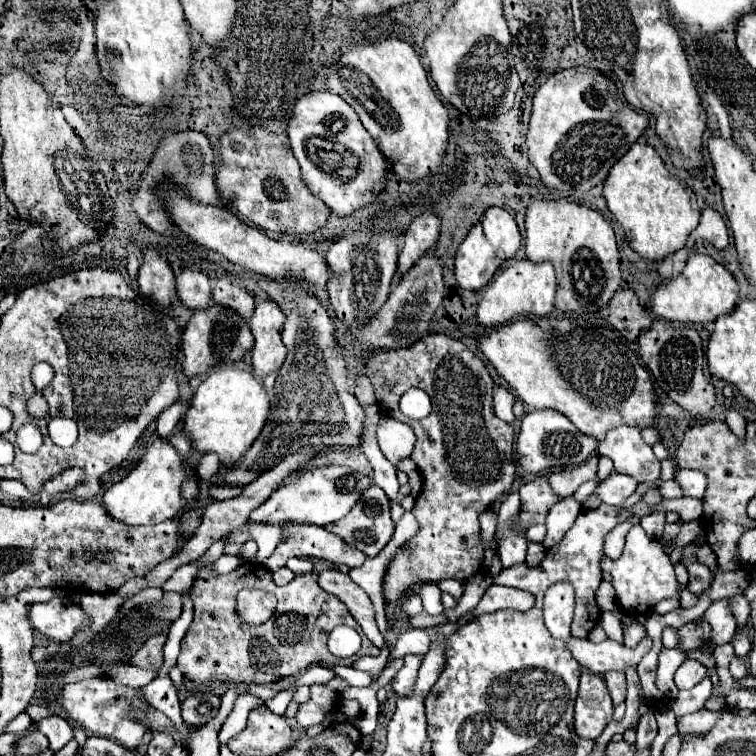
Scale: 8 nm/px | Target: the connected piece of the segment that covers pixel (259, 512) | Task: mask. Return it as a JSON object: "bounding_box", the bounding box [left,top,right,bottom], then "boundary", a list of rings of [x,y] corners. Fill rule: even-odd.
{"bounding_box":[248,466,372,526],"boundary":[[[326,466],[304,474],[300,472],[298,476],[290,478],[288,486],[282,486],[262,506],[252,510],[248,522],[282,524],[284,520],[296,520],[296,522],[326,526],[344,518],[362,498],[362,492],[368,490],[368,486],[372,486],[372,480],[366,474],[348,470],[346,466]]]}

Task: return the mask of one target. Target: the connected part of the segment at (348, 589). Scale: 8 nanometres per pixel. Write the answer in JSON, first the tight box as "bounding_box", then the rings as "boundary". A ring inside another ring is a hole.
{"bounding_box":[318,570,384,648],"boundary":[[[324,570],[318,576],[318,584],[320,588],[324,588],[328,594],[338,596],[350,610],[350,614],[354,616],[354,620],[362,626],[366,638],[376,646],[376,648],[384,648],[384,638],[378,630],[376,618],[374,618],[374,606],[368,598],[368,594],[350,580],[348,574],[342,574],[340,570]]]}

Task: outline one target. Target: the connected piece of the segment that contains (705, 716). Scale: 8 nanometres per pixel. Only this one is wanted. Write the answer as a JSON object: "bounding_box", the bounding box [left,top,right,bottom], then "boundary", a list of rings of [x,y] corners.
{"bounding_box":[676,709,720,736],"boundary":[[[702,709],[692,714],[677,718],[676,726],[681,736],[684,734],[706,733],[716,724],[720,711],[708,711]]]}

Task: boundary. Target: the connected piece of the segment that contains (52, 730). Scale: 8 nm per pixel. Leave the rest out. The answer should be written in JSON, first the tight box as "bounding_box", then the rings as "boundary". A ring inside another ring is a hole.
{"bounding_box":[38,716,73,752],"boundary":[[[50,716],[38,722],[38,730],[46,734],[46,738],[50,740],[50,750],[58,752],[66,746],[68,740],[73,738],[73,728],[64,718],[60,716]]]}

